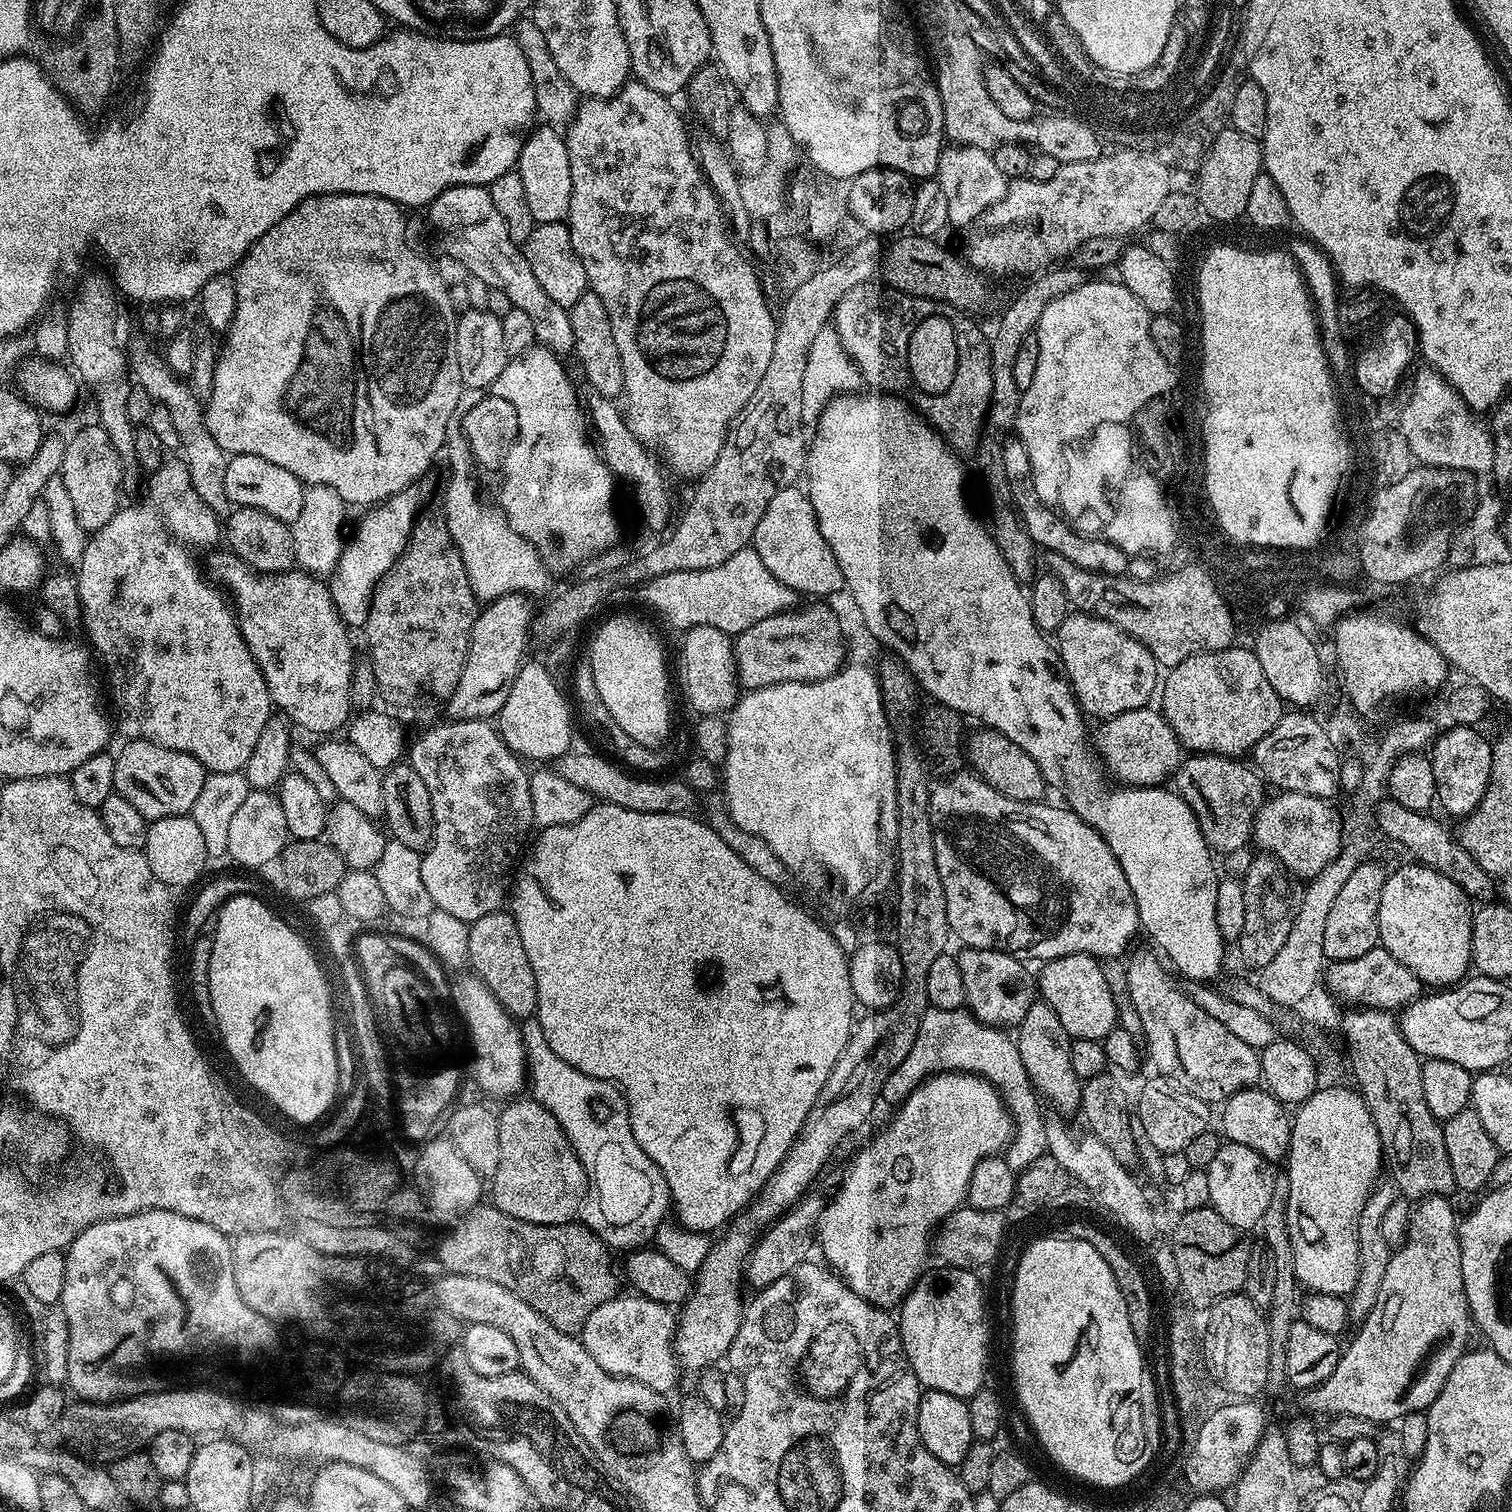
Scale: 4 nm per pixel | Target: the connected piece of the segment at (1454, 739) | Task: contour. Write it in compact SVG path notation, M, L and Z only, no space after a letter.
M1467 724L1445 727L1430 748L1439 807L1444 807L1450 815L1457 818L1476 811L1490 782L1493 741L1487 740L1482 733L1476 731L1480 730Z

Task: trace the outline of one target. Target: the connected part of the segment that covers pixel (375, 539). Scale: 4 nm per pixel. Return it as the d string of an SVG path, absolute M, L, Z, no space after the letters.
M407 487L375 505L358 522L354 537L347 539L337 568L328 580L331 600L335 604L340 620L350 628L362 628L369 618L372 595L381 577L396 564L397 558L408 544L409 534L418 518L420 500L413 487Z

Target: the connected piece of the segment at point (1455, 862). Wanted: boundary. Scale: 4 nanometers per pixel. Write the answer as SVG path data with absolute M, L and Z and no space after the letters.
M1391 798L1385 799L1379 805L1378 813L1387 821L1387 839L1401 844L1412 855L1409 857L1413 861L1446 874L1446 878L1453 880L1473 901L1488 902L1497 895L1498 888L1494 883L1493 876L1486 870L1482 870L1478 866L1478 862L1474 862L1474 858L1460 845L1459 839L1453 833L1451 836L1447 826L1439 824L1432 814L1406 810L1406 806L1402 806Z

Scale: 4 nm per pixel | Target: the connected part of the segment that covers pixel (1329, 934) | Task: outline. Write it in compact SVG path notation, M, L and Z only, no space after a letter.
M1363 862L1357 866L1346 881L1330 909L1326 919L1326 930L1323 931L1323 951L1329 961L1362 958L1366 950L1380 944L1378 930L1378 906L1382 902L1382 886L1389 874L1387 867L1373 862Z

